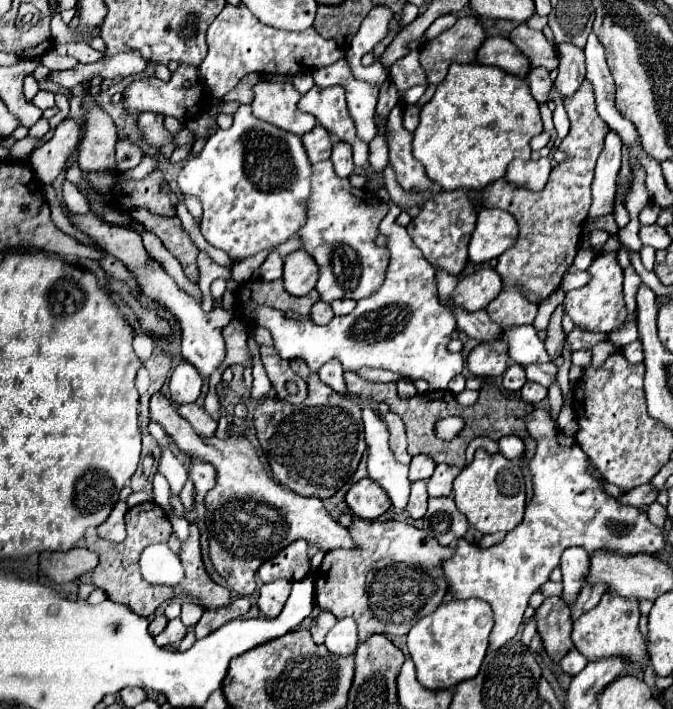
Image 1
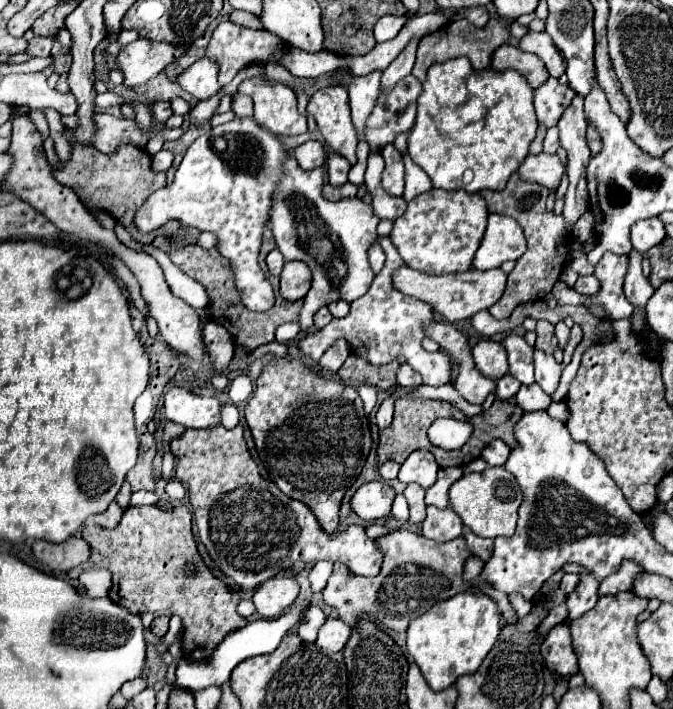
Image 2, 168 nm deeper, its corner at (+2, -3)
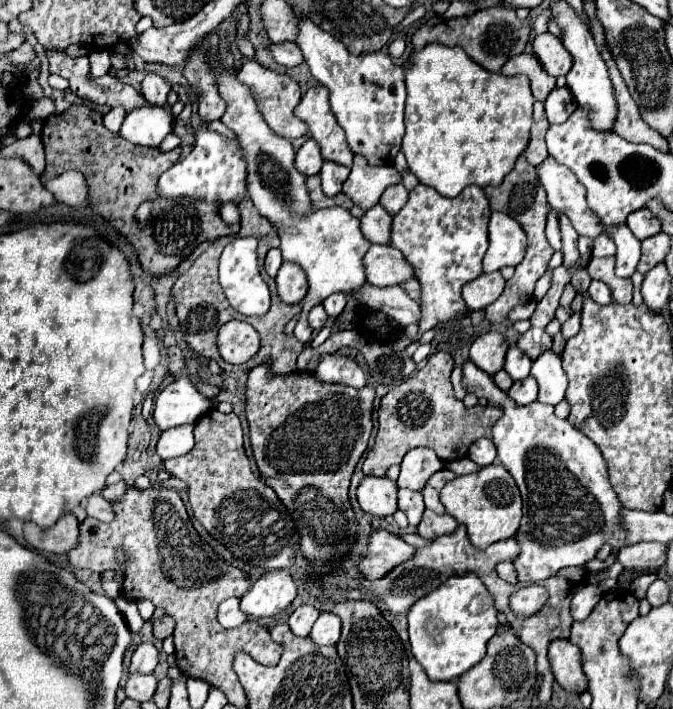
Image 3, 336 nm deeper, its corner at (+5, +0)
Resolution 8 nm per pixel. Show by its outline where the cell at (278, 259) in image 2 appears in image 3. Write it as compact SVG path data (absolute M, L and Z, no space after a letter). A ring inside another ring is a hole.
M270 249L268 255L266 255L266 263L264 263L266 273L268 273L270 277L276 277L280 265L282 265L282 255L280 255L280 251L278 251L278 249Z

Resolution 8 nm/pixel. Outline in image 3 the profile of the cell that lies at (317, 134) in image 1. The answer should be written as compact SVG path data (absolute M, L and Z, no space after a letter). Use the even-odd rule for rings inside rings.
M308 139L298 151L296 151L296 169L304 175L316 175L322 167L324 159L320 155L320 147L314 139Z

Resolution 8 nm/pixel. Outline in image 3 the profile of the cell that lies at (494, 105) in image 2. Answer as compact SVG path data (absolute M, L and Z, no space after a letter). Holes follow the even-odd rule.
M430 43L414 55L414 65L406 71L406 89L406 133L402 139L402 151L410 171L420 179L420 183L434 187L444 197L456 197L468 185L500 185L512 171L516 157L528 145L534 103L528 79L524 75L506 77L502 73L486 71L468 59L462 47Z

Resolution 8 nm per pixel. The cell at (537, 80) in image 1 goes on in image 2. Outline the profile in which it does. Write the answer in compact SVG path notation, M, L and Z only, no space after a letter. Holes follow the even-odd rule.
M549 78L543 86L535 90L535 110L537 110L537 120L545 126L551 128L559 122L563 110L571 104L575 92L569 86L559 84L557 78Z

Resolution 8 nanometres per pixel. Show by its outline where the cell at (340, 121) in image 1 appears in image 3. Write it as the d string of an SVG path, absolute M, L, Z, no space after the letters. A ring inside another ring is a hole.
M324 85L310 87L298 103L298 107L294 109L294 115L308 123L308 129L312 137L318 141L322 157L326 161L352 167L354 153L346 143L344 129L334 119L334 113L330 109L330 93Z

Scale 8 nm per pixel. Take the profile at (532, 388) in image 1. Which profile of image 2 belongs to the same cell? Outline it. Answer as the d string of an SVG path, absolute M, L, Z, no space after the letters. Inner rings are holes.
M539 384L521 386L515 394L515 402L523 412L535 412L535 410L547 410L551 404L551 398L541 390Z

